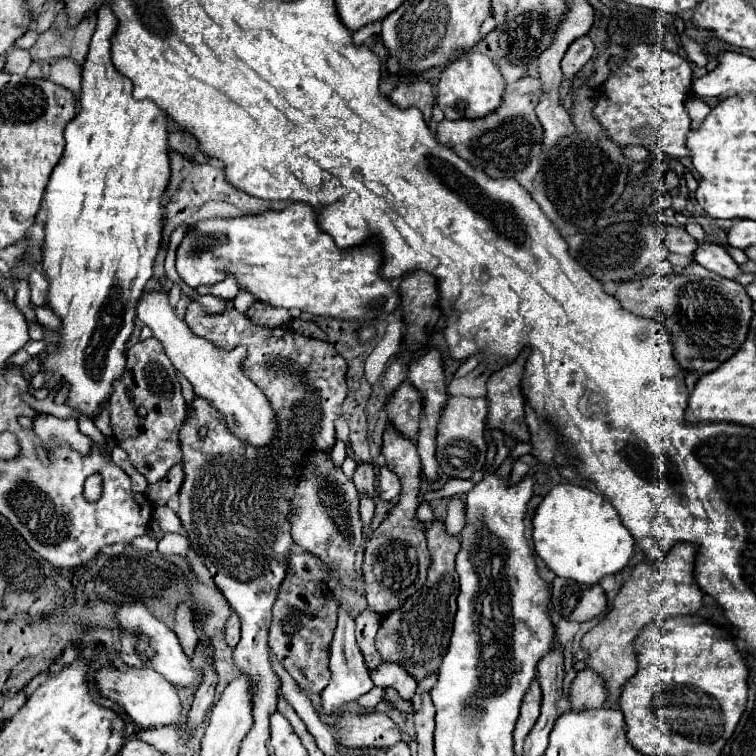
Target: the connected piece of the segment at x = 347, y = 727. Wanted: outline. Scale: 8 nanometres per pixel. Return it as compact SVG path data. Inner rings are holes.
M341 712L335 724L335 742L347 748L391 748L401 740L403 734L383 712Z

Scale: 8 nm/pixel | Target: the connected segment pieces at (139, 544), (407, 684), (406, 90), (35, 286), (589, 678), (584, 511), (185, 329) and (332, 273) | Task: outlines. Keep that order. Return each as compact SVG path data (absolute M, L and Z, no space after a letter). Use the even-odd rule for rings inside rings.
M139 536L139 538L135 538L133 542L131 542L135 548L139 548L139 550L147 550L147 552L153 552L153 550L157 550L157 540L153 540L151 536Z
M383 662L375 672L371 672L371 680L375 686L395 688L403 700L411 700L417 690L417 680L413 680L413 676L401 668L401 664L393 662Z
M417 80L409 84L399 84L389 94L391 102L397 106L415 106L423 112L425 120L431 122L431 108L435 104L433 86L427 80Z
M41 272L29 274L29 288L31 288L31 302L35 306L45 306L45 292L47 292L47 280Z
M581 670L571 688L569 688L569 702L571 710L587 710L587 708L603 708L607 700L607 690L603 686L603 680L591 672L591 670Z
M557 484L541 502L533 516L533 546L535 554L547 564L549 570L553 570L557 576L571 578L579 584L597 584L607 574L621 572L631 554L633 554L633 536L627 532L627 528L621 524L617 510L613 504L601 494L595 494L587 488L573 486L573 484Z
M151 290L141 296L137 306L137 318L151 328L157 340L161 340L165 354L169 356L177 372L191 382L193 392L199 398L207 400L225 418L231 434L235 434L245 444L251 444L253 448L273 444L273 438L279 428L277 416L269 406L269 400L265 400L259 388L241 370L245 348L239 346L231 352L225 352L221 348L215 348L209 340L195 336L191 328L181 318L177 318L175 310L169 306L167 292L163 290Z
M303 202L289 204L281 210L269 210L261 214L245 214L237 218L211 218L199 220L183 238L177 248L177 274L191 288L213 286L225 280L229 274L235 276L237 286L247 290L257 302L269 304L273 308L299 308L301 312L309 312L311 316L325 316L337 320L357 320L371 322L381 314L391 314L397 310L397 292L393 284L379 276L381 268L381 250L375 240L367 242L367 246L355 246L349 250L339 250L329 238L329 234L317 228L317 216L311 206ZM207 236L207 248L193 248L189 242L193 238Z

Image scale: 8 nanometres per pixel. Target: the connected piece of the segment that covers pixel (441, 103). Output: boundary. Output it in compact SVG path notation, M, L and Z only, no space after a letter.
M465 52L441 72L437 92L437 106L443 110L445 118L477 118L487 116L489 112L493 112L493 108L497 108L497 104L501 104L505 82L499 68L489 56L479 52Z

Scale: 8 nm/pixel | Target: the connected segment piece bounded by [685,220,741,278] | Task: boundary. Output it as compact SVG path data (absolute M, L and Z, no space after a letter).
M689 220L689 224L685 226L685 230L697 242L697 250L693 252L693 260L697 264L701 264L703 268L707 268L707 270L711 270L711 272L715 272L719 276L725 276L725 278L741 276L739 264L735 264L735 260L721 246L707 242L701 224Z

